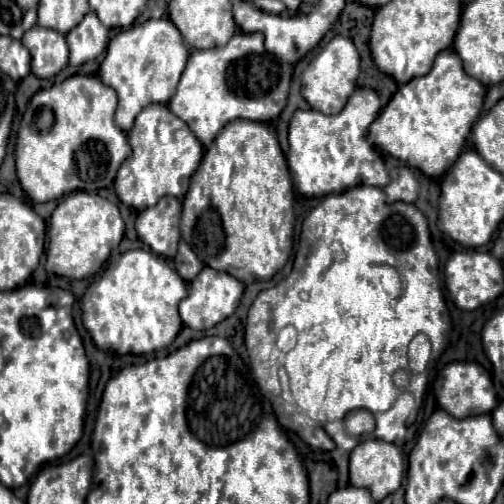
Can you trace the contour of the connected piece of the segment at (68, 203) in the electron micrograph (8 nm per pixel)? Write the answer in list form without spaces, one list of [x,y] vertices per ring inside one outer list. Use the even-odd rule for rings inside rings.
[[[77,191],[67,195],[55,207],[49,220],[49,249],[45,261],[47,273],[67,279],[93,277],[107,261],[111,249],[123,239],[123,231],[125,223],[115,203],[99,197],[96,192]]]

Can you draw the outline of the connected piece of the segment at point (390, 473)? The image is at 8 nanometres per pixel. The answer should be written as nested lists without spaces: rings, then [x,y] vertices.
[[[381,439],[361,441],[349,463],[349,483],[353,487],[365,487],[379,503],[389,493],[397,491],[403,479],[403,455],[393,443]]]

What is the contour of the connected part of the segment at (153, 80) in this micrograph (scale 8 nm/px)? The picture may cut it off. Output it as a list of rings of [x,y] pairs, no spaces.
[[[169,17],[149,19],[115,35],[109,41],[107,55],[99,69],[101,81],[113,87],[119,95],[115,125],[123,131],[129,131],[141,109],[151,103],[167,103],[177,89],[177,81],[185,69],[187,57],[189,51],[183,43],[183,37],[179,29],[169,21]]]

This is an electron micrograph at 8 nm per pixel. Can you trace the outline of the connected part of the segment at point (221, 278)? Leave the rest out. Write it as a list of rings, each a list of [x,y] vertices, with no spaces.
[[[203,267],[203,271],[189,283],[189,295],[179,303],[179,313],[181,313],[183,323],[187,327],[199,329],[199,331],[215,327],[217,323],[221,323],[223,319],[233,315],[233,311],[237,309],[237,305],[241,301],[243,289],[245,289],[245,285],[239,279],[231,277],[229,273],[215,271],[211,267]]]

